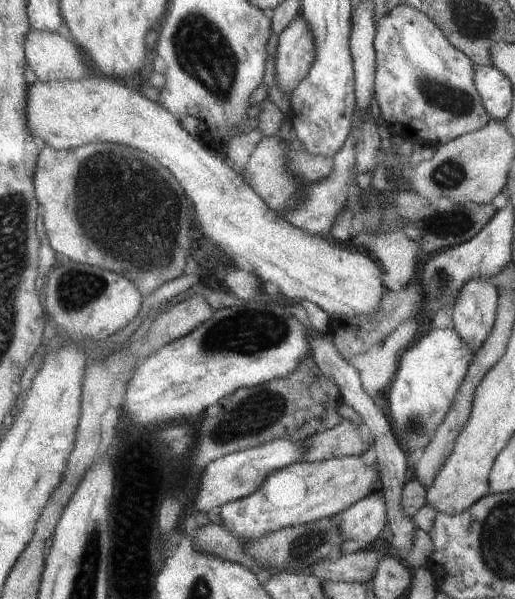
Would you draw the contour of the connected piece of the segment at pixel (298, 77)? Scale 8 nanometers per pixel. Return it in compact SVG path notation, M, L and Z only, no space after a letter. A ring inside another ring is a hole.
M295 19L279 34L276 51L275 82L286 97L291 97L298 85L308 77L314 57L316 43L306 19Z

